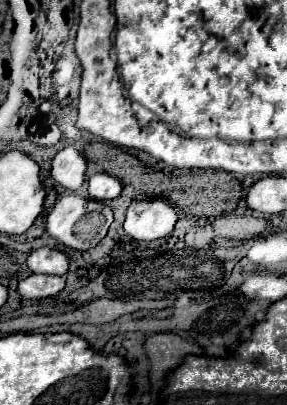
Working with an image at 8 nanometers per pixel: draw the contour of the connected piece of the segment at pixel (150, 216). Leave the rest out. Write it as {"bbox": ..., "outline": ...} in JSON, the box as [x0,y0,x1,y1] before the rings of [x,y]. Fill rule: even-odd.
{"bbox":[125,200,177,242],"outline":[[[141,200],[133,202],[127,210],[125,218],[125,234],[143,240],[143,242],[153,242],[159,238],[165,238],[173,232],[177,222],[175,208],[169,206],[165,200]]]}

